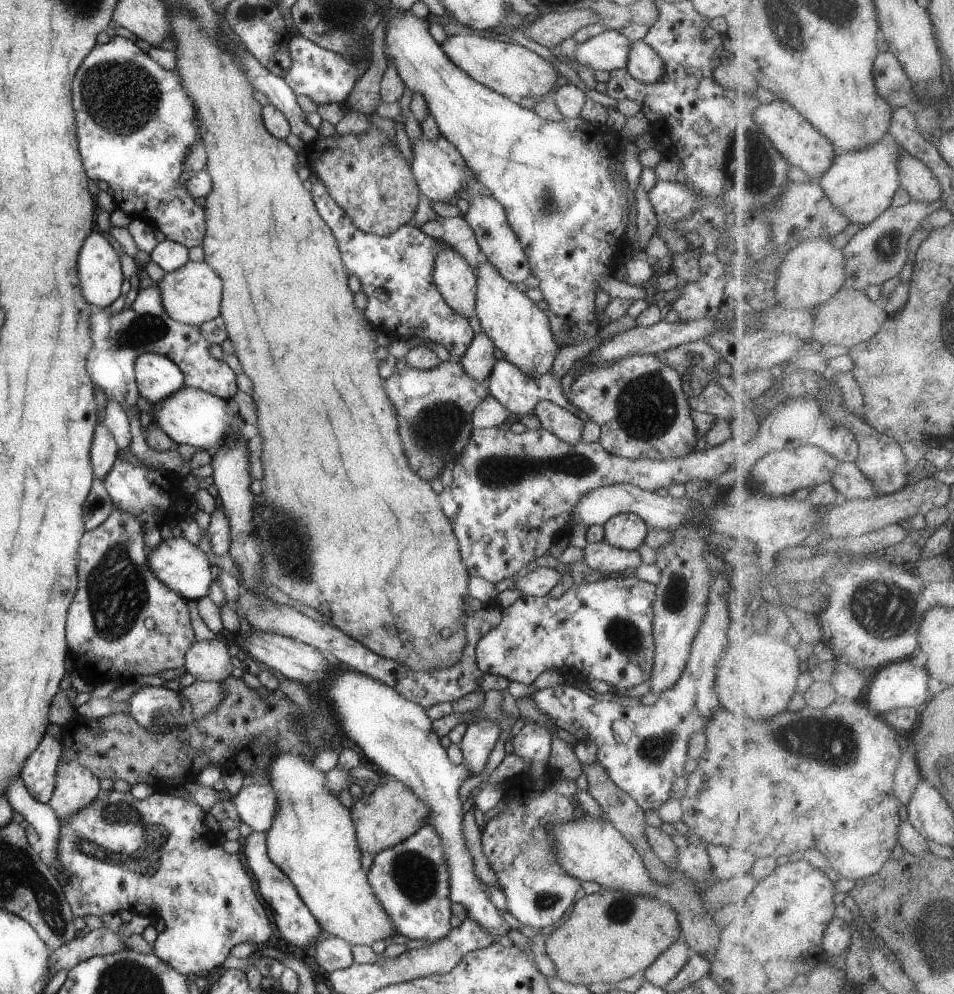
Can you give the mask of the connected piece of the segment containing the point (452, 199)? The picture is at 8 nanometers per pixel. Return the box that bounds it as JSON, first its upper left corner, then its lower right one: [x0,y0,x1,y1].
[411,135,474,206]

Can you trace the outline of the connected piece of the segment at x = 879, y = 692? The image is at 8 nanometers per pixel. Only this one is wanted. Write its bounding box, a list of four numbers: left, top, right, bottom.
[869,659,931,716]

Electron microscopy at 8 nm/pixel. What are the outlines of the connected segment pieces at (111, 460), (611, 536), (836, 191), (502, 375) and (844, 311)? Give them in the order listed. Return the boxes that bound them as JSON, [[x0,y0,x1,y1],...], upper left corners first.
[[90,423,119,482],[603,513,647,550],[819,136,906,225],[486,359,560,418],[814,286,890,349]]

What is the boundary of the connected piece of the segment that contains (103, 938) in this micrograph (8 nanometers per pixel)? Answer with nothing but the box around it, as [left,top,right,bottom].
[51,927,127,978]

